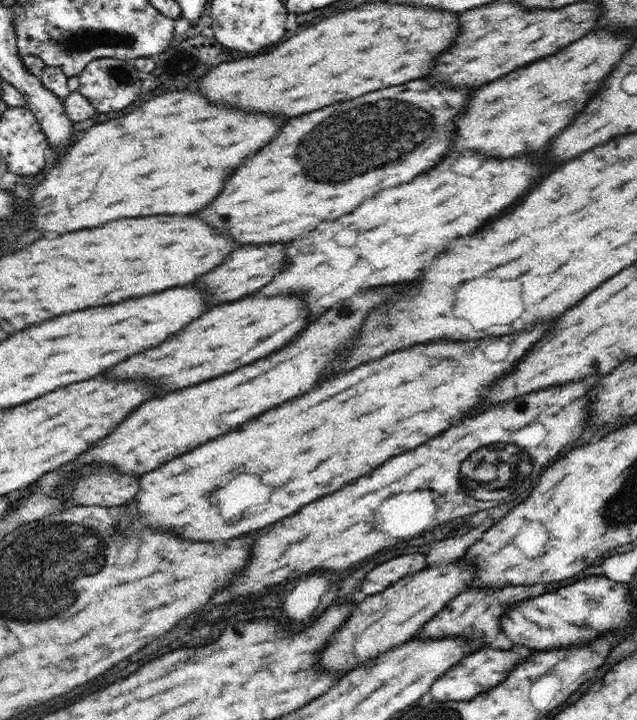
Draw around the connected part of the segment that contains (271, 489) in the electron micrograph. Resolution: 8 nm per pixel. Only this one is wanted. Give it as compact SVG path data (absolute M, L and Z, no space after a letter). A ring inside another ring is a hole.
M552 322L536 324L518 334L472 342L430 342L428 346L400 350L376 362L358 366L356 370L338 374L316 386L312 392L294 398L290 404L282 404L276 410L272 408L238 430L206 442L204 446L144 474L140 478L136 502L132 500L130 506L138 508L140 518L146 520L150 528L164 528L182 538L208 542L236 538L278 522L284 516L296 514L304 504L332 494L346 482L368 474L372 468L390 460L390 456L408 452L446 428L458 426L468 412L482 402L488 386L502 376L508 376L550 326ZM498 352L506 352L508 358L498 358Z

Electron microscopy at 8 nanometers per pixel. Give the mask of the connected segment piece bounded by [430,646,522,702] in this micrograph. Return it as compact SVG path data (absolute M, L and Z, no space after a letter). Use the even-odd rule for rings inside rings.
M486 648L480 650L480 652L474 652L472 656L464 658L462 662L458 662L454 668L450 668L444 676L440 676L434 686L430 688L430 694L434 700L440 702L450 700L472 700L472 696L478 696L486 690L494 689L496 684L500 684L508 672L520 664L522 658L516 654L516 652L510 652L510 650L494 650L494 648Z

